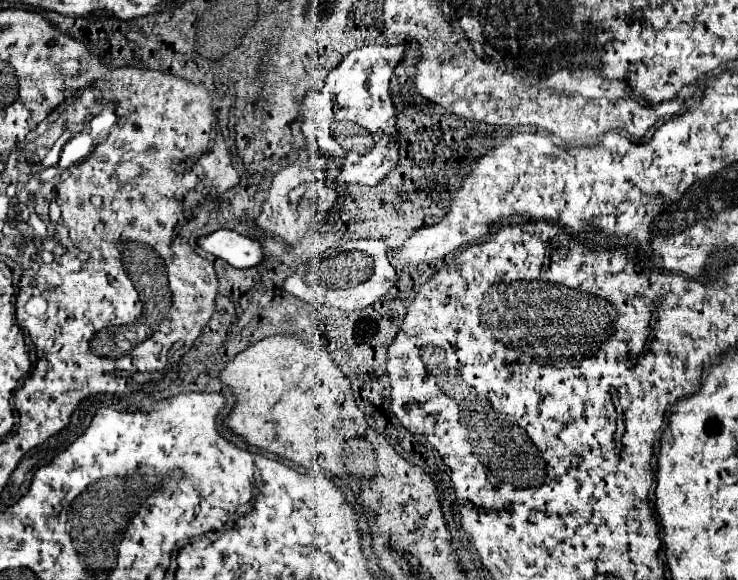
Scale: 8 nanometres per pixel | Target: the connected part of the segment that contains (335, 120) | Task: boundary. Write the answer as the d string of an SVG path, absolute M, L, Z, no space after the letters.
M366 45L352 53L348 53L342 63L332 69L326 77L326 85L308 95L312 99L314 115L306 117L304 133L310 141L314 141L324 151L348 151L348 155L340 155L340 175L338 183L362 183L362 185L378 185L398 163L398 155L388 155L388 151L400 153L400 133L396 129L396 107L390 97L390 77L396 65L402 61L406 45Z

